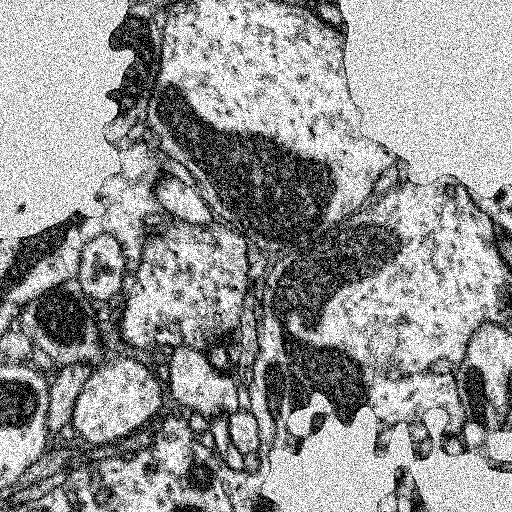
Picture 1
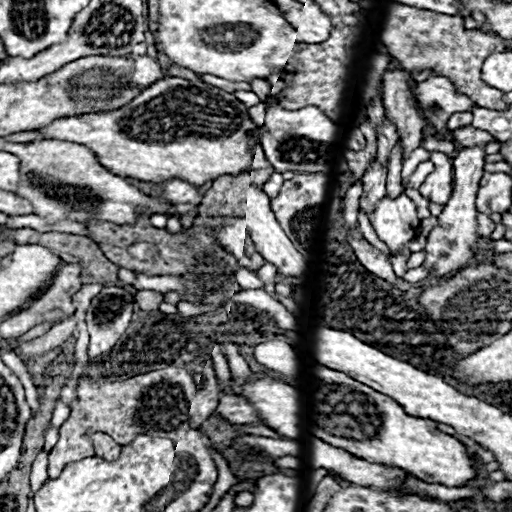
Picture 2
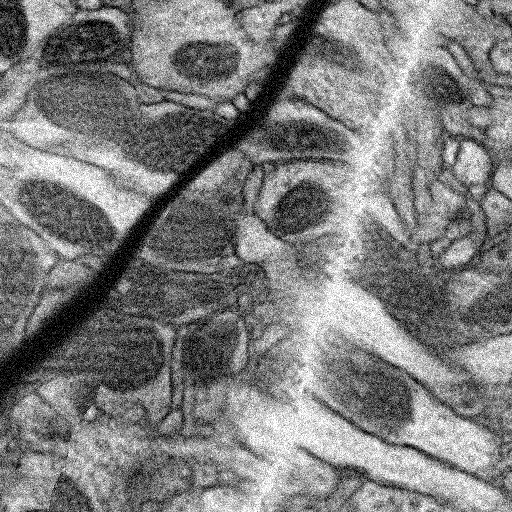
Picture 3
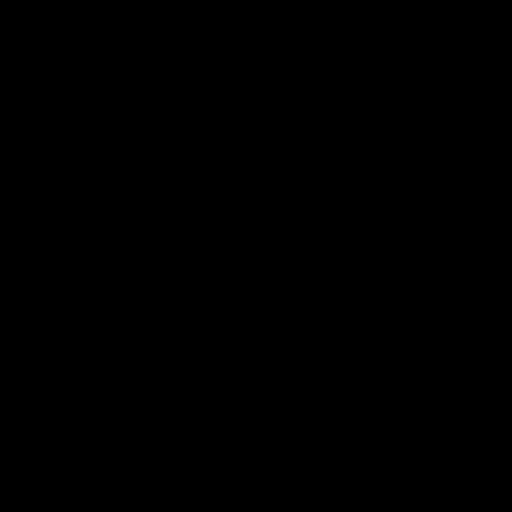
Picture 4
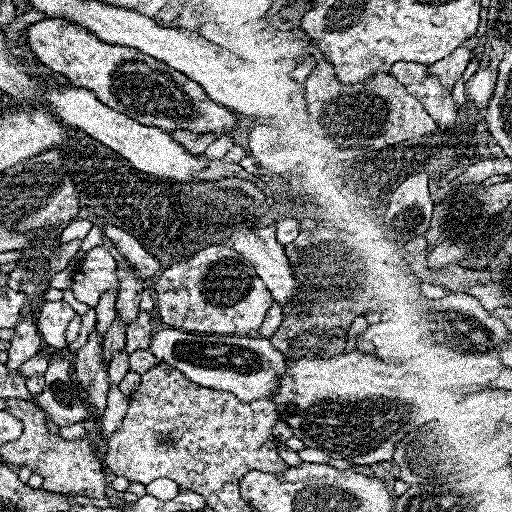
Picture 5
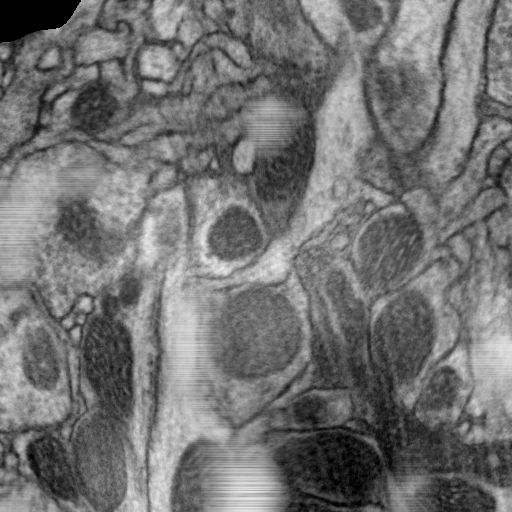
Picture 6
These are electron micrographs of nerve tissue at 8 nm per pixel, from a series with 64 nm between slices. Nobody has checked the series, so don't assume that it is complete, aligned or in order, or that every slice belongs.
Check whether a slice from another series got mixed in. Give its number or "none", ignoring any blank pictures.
1

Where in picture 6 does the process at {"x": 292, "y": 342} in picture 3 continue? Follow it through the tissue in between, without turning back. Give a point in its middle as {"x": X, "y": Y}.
{"x": 377, "y": 169}

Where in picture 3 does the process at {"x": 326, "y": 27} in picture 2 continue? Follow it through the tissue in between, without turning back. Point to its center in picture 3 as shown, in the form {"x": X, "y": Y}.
{"x": 193, "y": 42}

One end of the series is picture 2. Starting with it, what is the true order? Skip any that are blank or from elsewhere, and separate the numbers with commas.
2, 5, 3, 6

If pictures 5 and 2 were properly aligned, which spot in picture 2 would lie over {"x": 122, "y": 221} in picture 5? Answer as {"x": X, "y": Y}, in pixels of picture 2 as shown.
{"x": 369, "y": 279}

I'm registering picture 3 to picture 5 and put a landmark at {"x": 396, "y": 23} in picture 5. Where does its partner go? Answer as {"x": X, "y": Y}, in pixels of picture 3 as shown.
{"x": 93, "y": 460}

